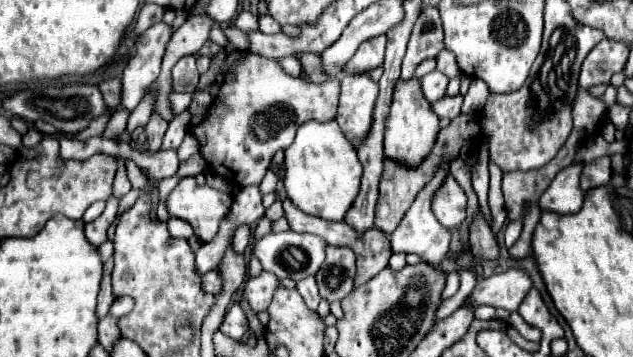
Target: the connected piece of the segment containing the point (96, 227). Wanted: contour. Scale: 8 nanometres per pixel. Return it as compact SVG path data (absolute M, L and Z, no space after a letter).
M111 196L111 198L107 200L107 206L105 206L103 214L101 214L99 218L95 218L93 222L85 224L85 236L87 236L87 240L89 240L91 244L95 244L97 248L107 240L107 230L109 230L109 226L111 226L111 224L115 222L115 218L117 218L119 202L121 202L121 198Z

